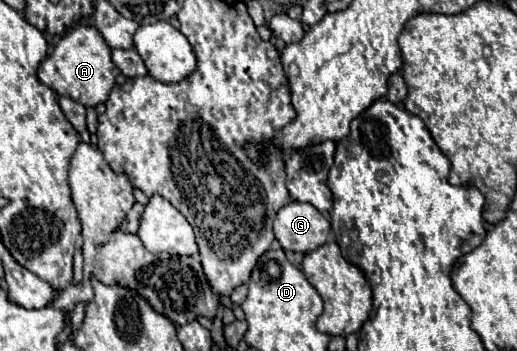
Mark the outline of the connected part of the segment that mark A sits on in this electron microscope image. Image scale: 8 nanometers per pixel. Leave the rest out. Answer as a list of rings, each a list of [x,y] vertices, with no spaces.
[[[78,25],[66,31],[54,51],[40,63],[38,79],[58,95],[70,97],[84,107],[96,107],[108,99],[108,93],[116,83],[114,71],[118,71],[118,67],[112,63],[110,47],[100,31],[90,25]]]

